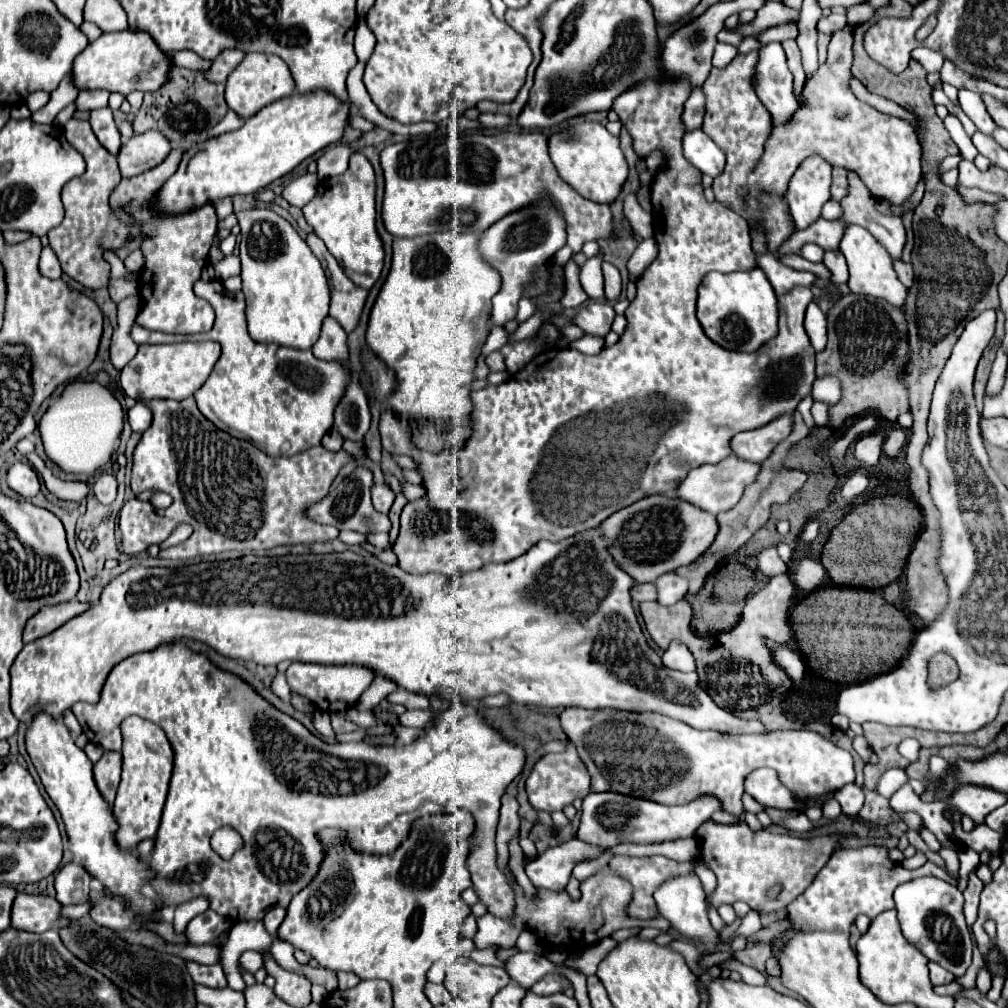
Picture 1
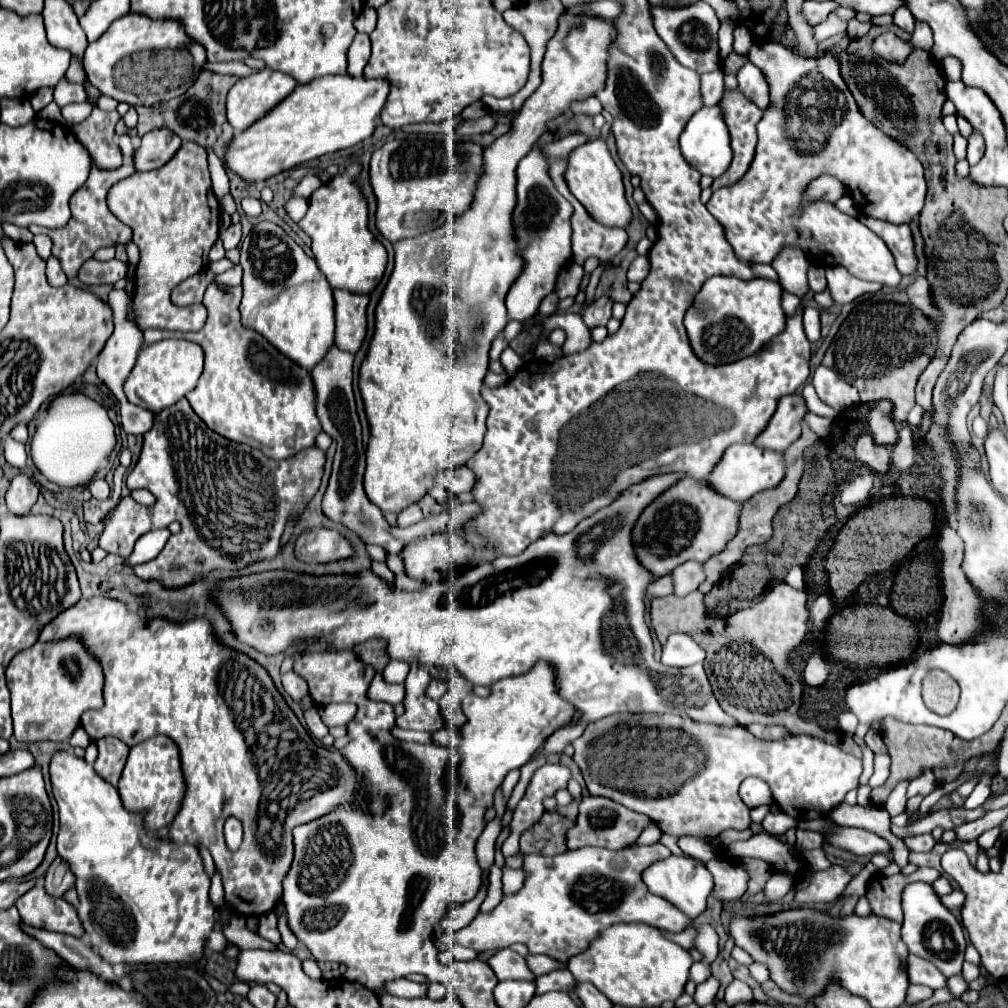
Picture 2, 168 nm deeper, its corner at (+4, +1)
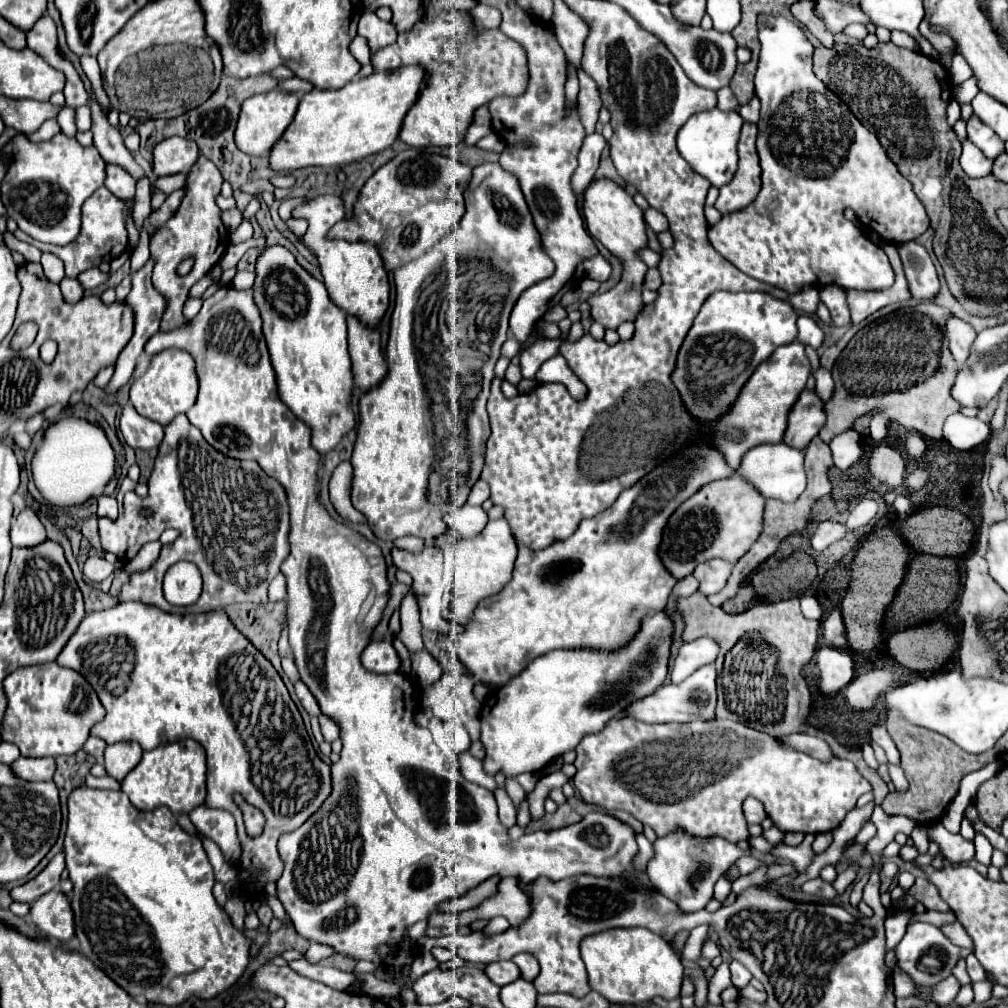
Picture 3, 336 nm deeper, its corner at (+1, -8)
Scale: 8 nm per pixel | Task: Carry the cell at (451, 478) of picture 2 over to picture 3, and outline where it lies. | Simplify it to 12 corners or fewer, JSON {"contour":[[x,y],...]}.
{"contour":[[483,479],[473,485],[467,503],[481,505],[489,499],[489,485]]}

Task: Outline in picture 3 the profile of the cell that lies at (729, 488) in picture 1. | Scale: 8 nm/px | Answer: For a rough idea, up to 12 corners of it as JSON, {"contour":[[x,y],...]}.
{"contour":[[767,443],[743,455],[735,475],[765,499],[805,489],[803,451]]}

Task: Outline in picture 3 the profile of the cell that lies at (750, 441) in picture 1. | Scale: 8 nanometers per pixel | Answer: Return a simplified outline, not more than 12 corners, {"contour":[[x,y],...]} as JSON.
{"contour":[[803,391],[787,417],[783,443],[805,449],[819,433],[821,399]]}

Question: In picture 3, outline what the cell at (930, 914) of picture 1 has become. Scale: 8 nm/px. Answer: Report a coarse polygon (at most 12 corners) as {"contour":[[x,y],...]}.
{"contour":[[915,921],[897,945],[899,967],[917,985],[951,975],[969,951]]}

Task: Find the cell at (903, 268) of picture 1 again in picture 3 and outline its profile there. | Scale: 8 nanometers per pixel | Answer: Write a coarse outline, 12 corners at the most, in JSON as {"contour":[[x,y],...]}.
{"contour":[[953,315],[947,317],[945,337],[961,365],[977,337],[975,329]]}

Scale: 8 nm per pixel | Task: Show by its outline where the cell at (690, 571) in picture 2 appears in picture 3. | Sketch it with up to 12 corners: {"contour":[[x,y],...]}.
{"contour":[[723,559],[697,565],[693,577],[703,595],[721,591],[733,565]]}

